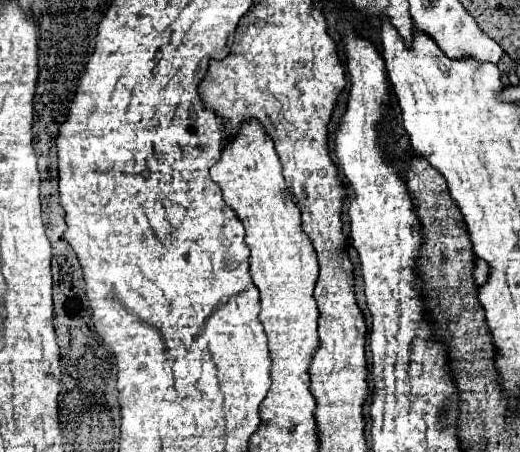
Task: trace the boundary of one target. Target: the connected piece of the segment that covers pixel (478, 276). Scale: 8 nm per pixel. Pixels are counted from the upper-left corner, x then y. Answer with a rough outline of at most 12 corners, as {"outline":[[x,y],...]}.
{"outline":[[476,258],[474,280],[482,286],[488,278],[488,264]]}

